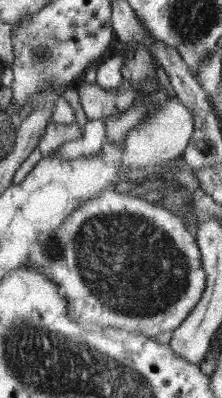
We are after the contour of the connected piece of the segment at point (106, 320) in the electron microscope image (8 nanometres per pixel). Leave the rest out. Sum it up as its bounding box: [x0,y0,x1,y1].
[26,190,206,338]

